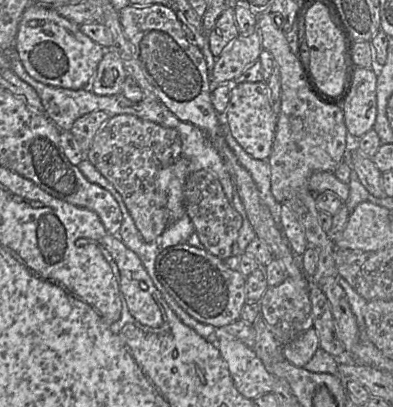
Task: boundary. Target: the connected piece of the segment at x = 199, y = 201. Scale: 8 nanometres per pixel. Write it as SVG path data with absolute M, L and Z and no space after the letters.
M201 170L188 175L184 186L184 206L202 248L221 260L245 253L245 250L240 251L237 244L243 222L242 216L230 204L221 183L214 174Z

